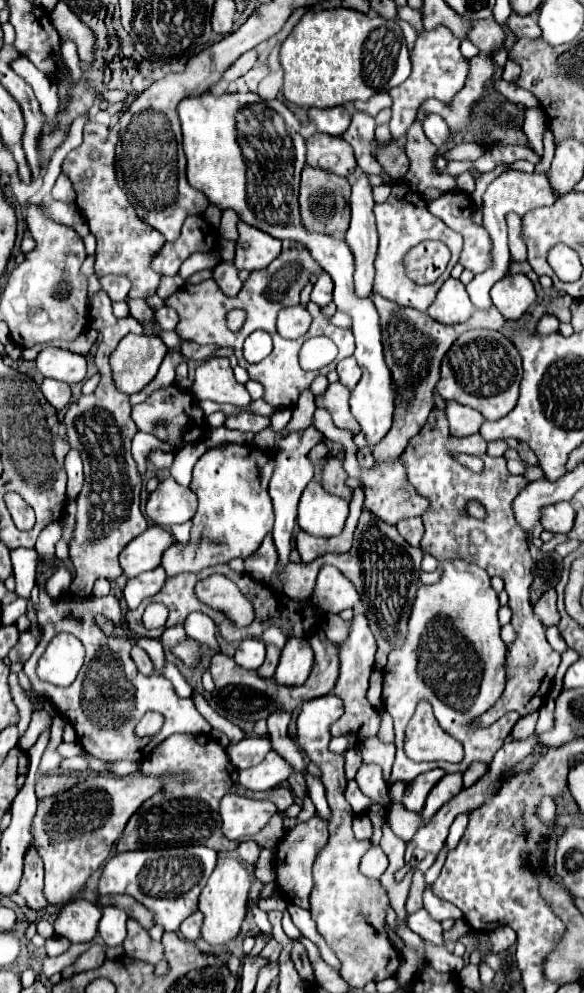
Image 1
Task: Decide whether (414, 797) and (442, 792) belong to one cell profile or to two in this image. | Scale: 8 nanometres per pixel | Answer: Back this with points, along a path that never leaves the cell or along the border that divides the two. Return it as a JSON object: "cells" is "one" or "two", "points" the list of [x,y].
{"cells":"two","points":[[422,813],[429,792],[431,792],[431,790],[435,787],[435,784],[439,783],[439,780],[443,779],[443,776],[445,776],[446,773]]}

